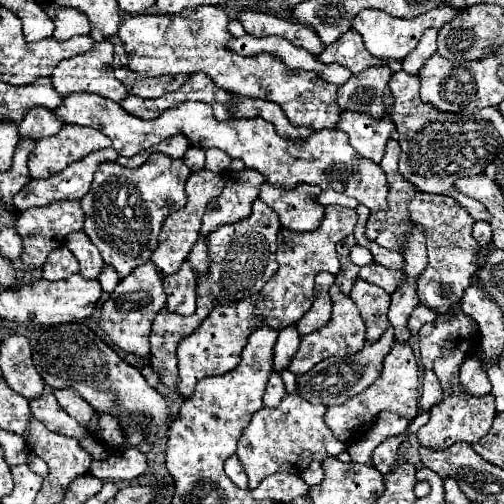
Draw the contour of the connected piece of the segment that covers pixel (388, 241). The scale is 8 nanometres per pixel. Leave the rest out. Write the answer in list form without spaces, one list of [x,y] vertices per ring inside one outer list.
[[[390,139],[386,143],[386,153],[380,161],[380,167],[384,169],[386,173],[386,181],[388,181],[388,207],[386,209],[380,209],[380,211],[374,211],[370,213],[368,217],[368,223],[366,223],[366,237],[382,247],[388,247],[388,249],[396,249],[400,251],[402,247],[398,245],[398,241],[408,233],[408,227],[410,227],[410,217],[408,217],[408,203],[412,201],[412,197],[418,193],[416,187],[412,187],[412,183],[408,183],[400,173],[398,173],[398,155],[400,155],[400,145],[398,141]]]

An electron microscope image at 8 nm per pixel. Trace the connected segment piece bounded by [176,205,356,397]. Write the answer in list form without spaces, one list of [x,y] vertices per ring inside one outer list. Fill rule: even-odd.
[[[340,205],[326,207],[322,225],[312,233],[292,233],[280,229],[278,233],[278,271],[266,281],[264,289],[254,297],[234,303],[222,303],[212,309],[212,313],[202,321],[202,325],[190,335],[184,337],[178,345],[178,373],[180,385],[176,387],[178,395],[190,397],[200,379],[210,375],[224,375],[240,363],[240,353],[248,343],[248,337],[262,325],[270,325],[274,331],[282,331],[290,325],[296,325],[302,315],[310,309],[314,299],[314,277],[320,271],[338,273],[340,263],[336,257],[336,243],[352,233],[356,225],[356,211]]]

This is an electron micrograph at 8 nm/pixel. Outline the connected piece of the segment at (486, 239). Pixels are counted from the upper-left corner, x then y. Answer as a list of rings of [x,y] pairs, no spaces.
[[[478,221],[478,223],[474,223],[474,227],[472,227],[472,235],[474,235],[474,239],[478,241],[480,247],[486,247],[486,245],[490,243],[490,239],[492,239],[492,229],[490,229],[488,223]]]

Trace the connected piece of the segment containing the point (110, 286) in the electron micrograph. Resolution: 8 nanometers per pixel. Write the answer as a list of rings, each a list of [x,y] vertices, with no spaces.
[[[104,265],[104,269],[102,269],[102,273],[100,273],[98,281],[100,281],[100,285],[102,285],[102,289],[104,289],[104,291],[112,293],[112,291],[114,291],[114,287],[118,285],[116,271],[114,271],[110,265]]]

